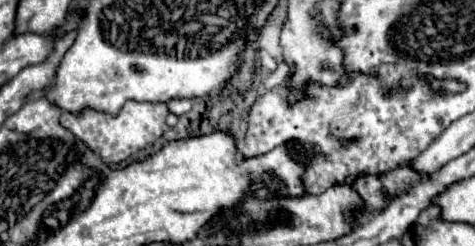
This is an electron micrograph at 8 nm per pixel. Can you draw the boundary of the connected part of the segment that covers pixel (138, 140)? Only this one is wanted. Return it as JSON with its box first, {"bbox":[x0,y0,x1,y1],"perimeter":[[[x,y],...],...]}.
{"bbox":[61,101,167,165],"perimeter":[[[127,101],[123,109],[117,115],[101,113],[95,109],[83,109],[79,115],[63,111],[61,115],[61,125],[73,131],[81,141],[85,141],[95,153],[99,153],[105,163],[117,165],[125,161],[129,155],[145,149],[147,145],[153,145],[167,129],[167,103],[137,103],[137,101]]]}

